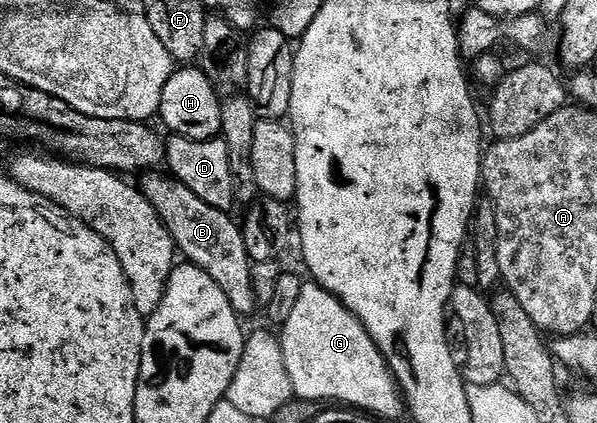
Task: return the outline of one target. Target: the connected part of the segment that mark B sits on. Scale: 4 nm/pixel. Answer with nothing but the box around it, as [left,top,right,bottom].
[140,171,260,318]

